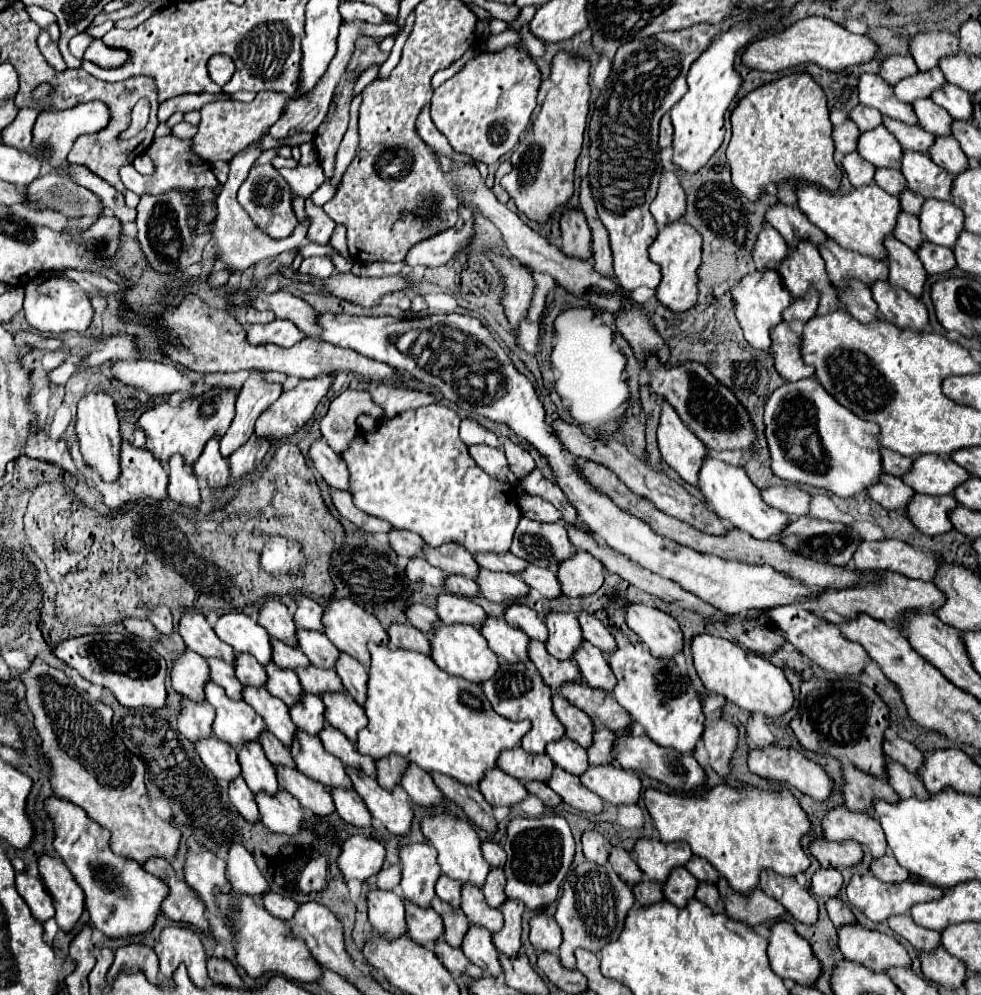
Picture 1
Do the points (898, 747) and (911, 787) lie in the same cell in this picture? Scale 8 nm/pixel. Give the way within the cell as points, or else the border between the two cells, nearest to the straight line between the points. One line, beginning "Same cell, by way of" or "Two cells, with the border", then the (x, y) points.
Two cells, with the border (888, 758), (903, 765), (909, 773), (918, 775)

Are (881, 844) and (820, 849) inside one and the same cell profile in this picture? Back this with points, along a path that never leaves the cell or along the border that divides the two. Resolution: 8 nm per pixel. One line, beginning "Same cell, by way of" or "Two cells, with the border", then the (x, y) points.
Two cells, with the border (824, 838), (827, 838), (829, 841), (834, 842), (857, 841), (857, 843), (860, 843), (864, 847), (865, 851)

